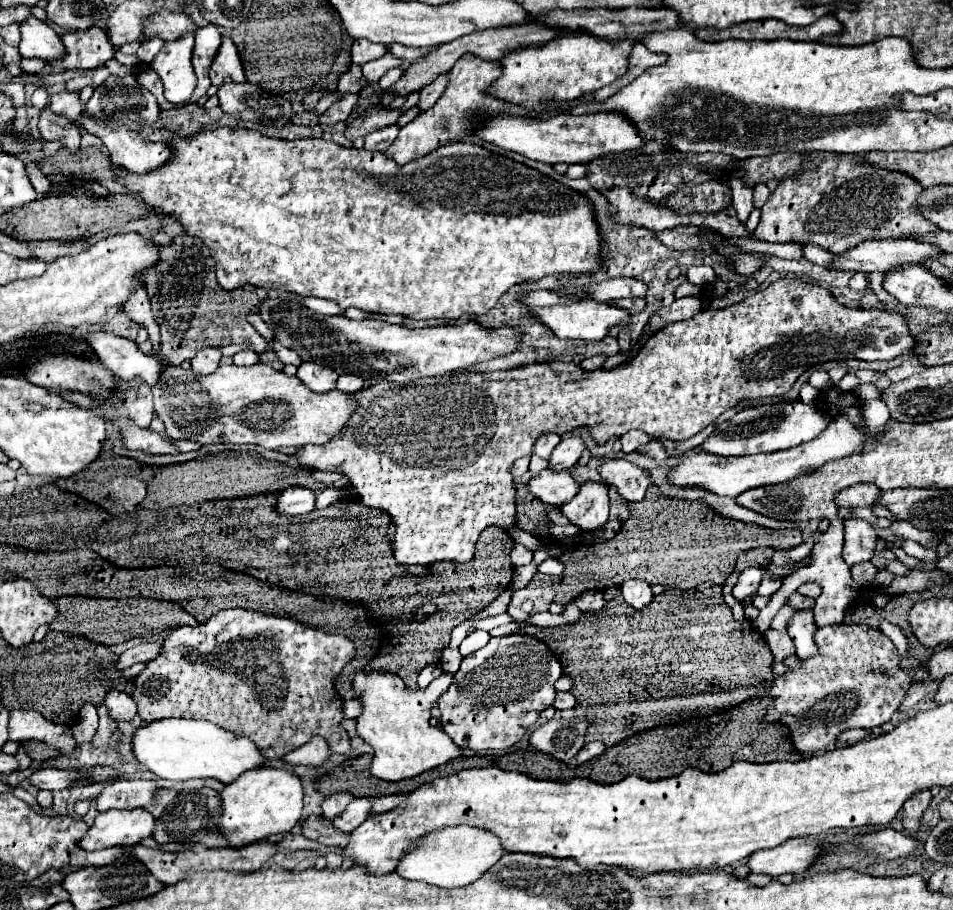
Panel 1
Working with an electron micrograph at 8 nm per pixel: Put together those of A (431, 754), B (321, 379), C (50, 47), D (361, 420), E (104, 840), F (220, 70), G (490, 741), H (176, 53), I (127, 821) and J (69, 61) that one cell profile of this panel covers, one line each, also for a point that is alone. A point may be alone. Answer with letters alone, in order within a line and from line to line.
A
B
C
D
E I
F
G
H
J

